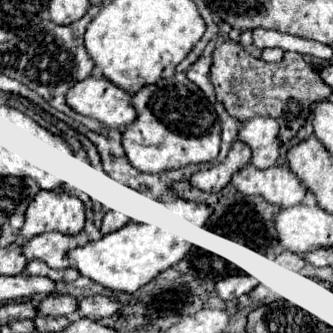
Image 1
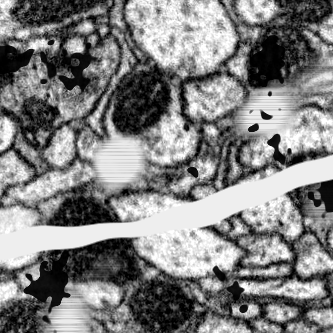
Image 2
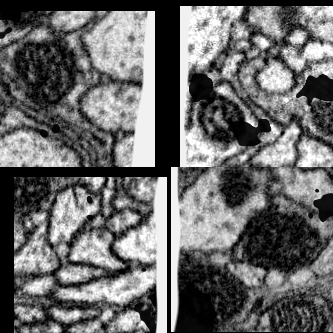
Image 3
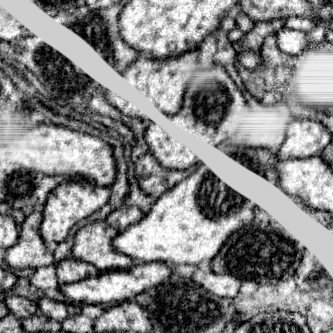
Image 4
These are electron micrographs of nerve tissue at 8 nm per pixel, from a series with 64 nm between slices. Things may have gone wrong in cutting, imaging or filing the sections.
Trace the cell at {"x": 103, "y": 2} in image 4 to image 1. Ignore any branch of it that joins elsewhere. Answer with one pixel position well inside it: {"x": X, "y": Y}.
{"x": 66, "y": 7}

